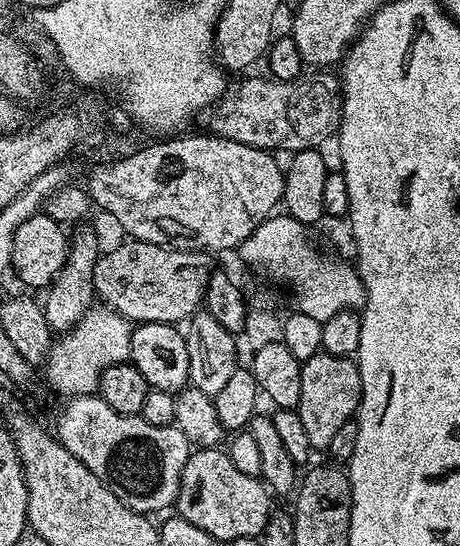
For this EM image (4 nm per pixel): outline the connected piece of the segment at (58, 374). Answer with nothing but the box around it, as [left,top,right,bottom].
[45,306,132,398]

